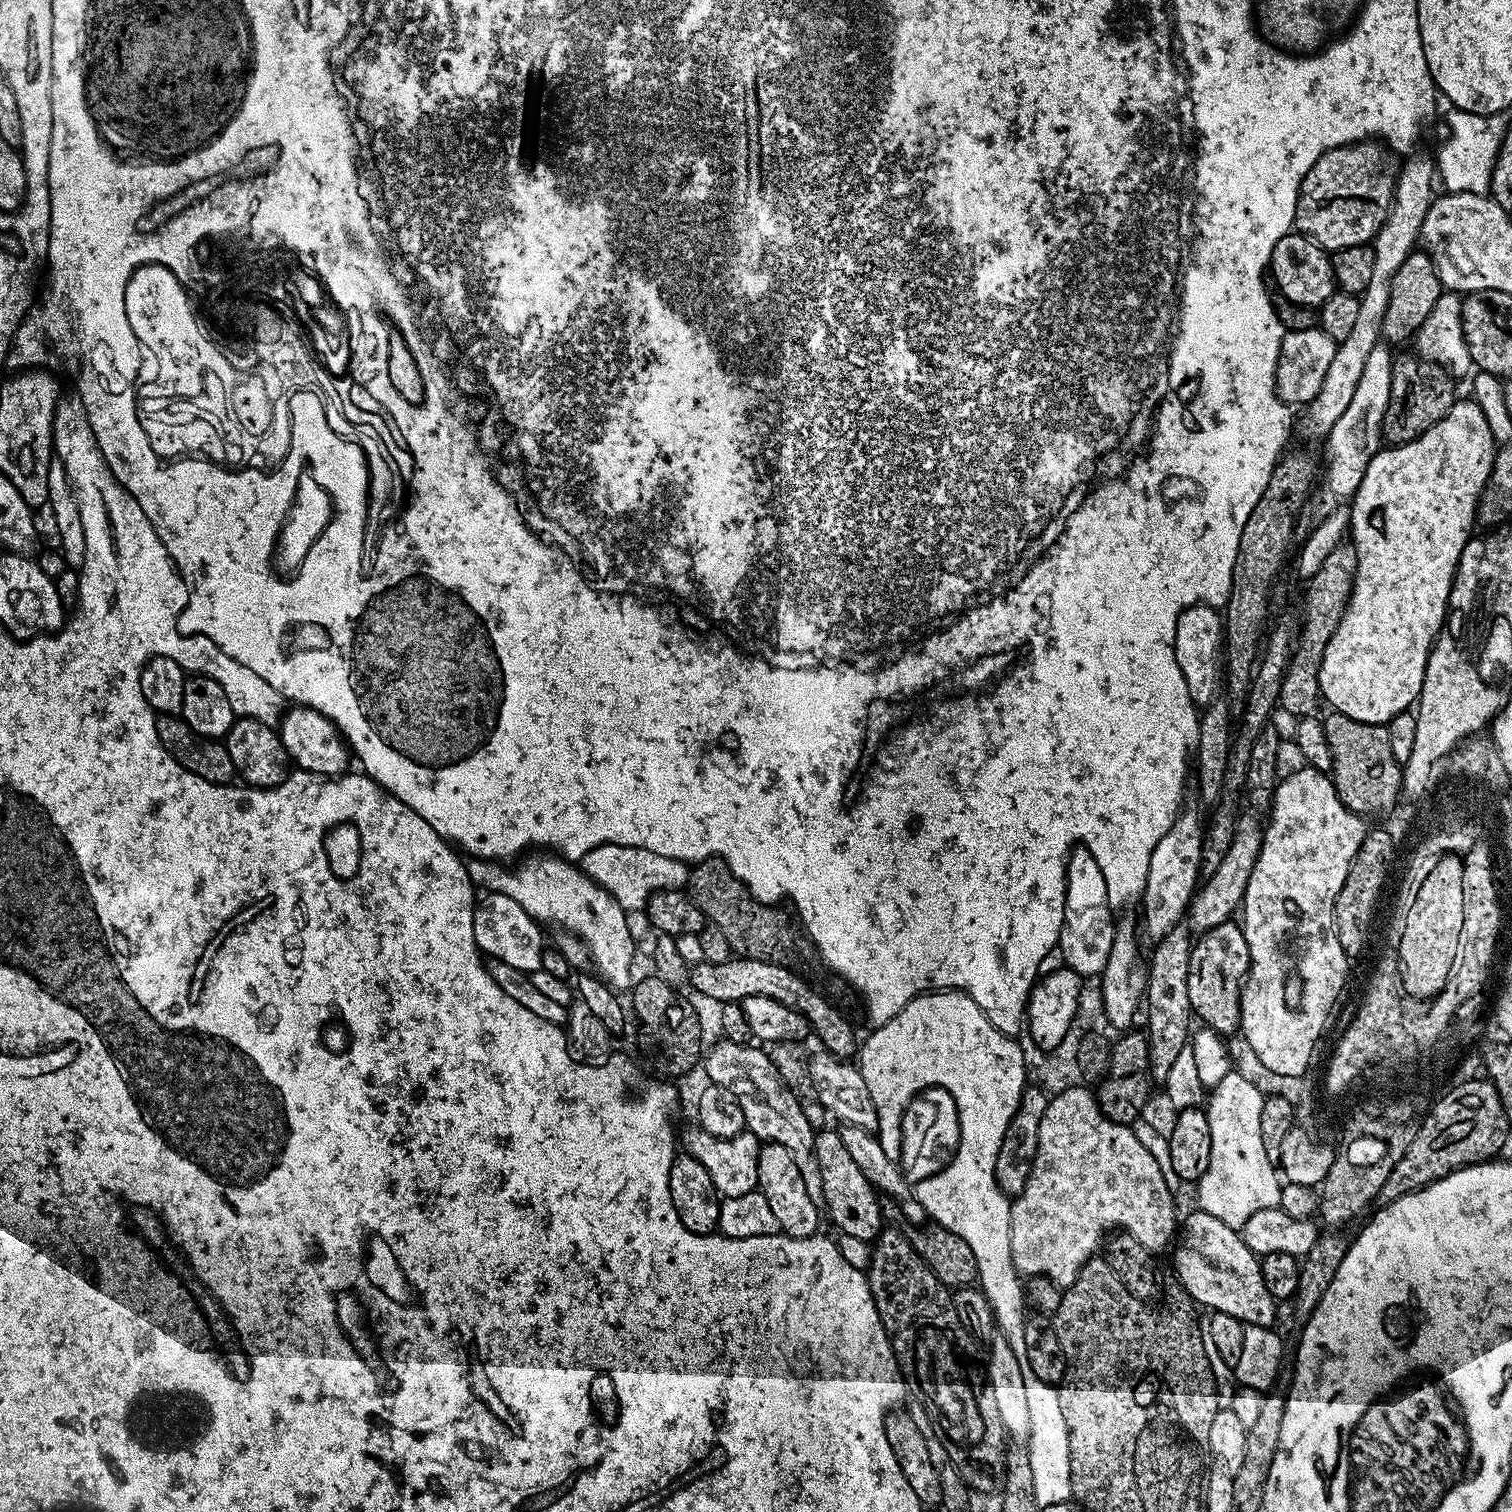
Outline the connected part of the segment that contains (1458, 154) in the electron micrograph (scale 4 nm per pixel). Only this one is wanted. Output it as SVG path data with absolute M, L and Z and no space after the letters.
M1459 110L1449 111L1448 137L1440 148L1440 162L1438 160L1438 180L1445 184L1448 192L1469 192L1470 194L1485 195L1492 186L1492 167L1496 161L1496 155L1500 149L1500 143L1504 132L1510 127L1509 117L1504 114L1494 116L1483 116L1473 112L1462 112Z

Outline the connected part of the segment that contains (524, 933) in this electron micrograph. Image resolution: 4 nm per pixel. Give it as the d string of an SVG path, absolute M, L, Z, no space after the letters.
M488 892L474 909L474 942L485 957L505 960L519 972L539 972L540 959L546 947L541 925L514 898L501 892Z

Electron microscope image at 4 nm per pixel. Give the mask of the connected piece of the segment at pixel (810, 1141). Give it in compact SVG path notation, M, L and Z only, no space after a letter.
M721 1039L712 1049L707 1049L702 1060L702 1069L713 1084L729 1088L738 1098L744 1115L744 1126L761 1142L786 1146L794 1156L796 1165L804 1177L810 1200L818 1209L823 1209L825 1194L822 1191L822 1174L819 1173L817 1156L814 1154L815 1127L809 1122L803 1102L785 1085L772 1064L769 1053L763 1047L754 1048L751 1043L739 1044Z

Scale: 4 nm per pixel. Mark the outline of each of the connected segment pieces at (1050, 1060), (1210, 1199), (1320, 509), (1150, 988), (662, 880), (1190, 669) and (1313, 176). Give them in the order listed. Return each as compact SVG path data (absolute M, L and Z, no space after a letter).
M1085 983L1081 987L1079 1001L1076 1003L1074 1019L1070 1022L1065 1037L1062 1038L1062 1041L1052 1052L1047 1053L1037 1049L1036 1043L1026 1028L1022 1028L1017 1032L1016 1039L1019 1042L1019 1048L1022 1050L1027 1083L1031 1087L1042 1089L1050 1096L1064 1093L1070 1088L1079 1087L1082 1082L1077 1061L1080 1040L1084 1039L1084 1036L1089 1033L1107 1033L1109 1028L1108 1015L1105 1012L1105 1002L1102 998L1099 983Z
M1233 1070L1210 1089L1209 1096L1206 1111L1210 1122L1210 1166L1194 1191L1200 1199L1199 1211L1214 1214L1214 1218L1222 1218L1222 1222L1240 1230L1258 1210L1275 1208L1280 1203L1282 1180L1277 1165L1266 1158L1258 1131L1265 1093L1239 1070Z
M1379 342L1374 346L1367 355L1362 376L1358 379L1358 386L1351 395L1351 401L1343 411L1342 418L1334 422L1330 434L1326 437L1326 443L1323 445L1325 448L1324 460L1322 456L1322 475L1310 497L1313 521L1326 519L1328 515L1334 513L1334 510L1351 501L1371 459L1382 449L1386 406L1390 402L1393 359L1393 349L1387 343Z
M1187 923L1175 924L1168 935L1155 945L1152 965L1146 968L1146 1012L1148 1008L1148 1028L1146 1035L1150 1041L1152 1058L1152 1079L1156 1082L1167 1081L1170 1066L1178 1059L1178 1054L1190 1044L1190 998L1186 978L1190 966L1190 954L1194 943L1194 933Z
M621 844L594 846L594 850L581 858L578 867L595 884L608 891L624 907L625 912L647 909L648 899L656 892L683 889L687 885L690 871L685 861L666 858L666 854L654 854L654 850L642 850Z
M1195 604L1184 609L1176 620L1174 630L1174 658L1178 658L1178 670L1186 678L1190 698L1198 706L1207 706L1217 699L1222 688L1222 616L1210 604Z
M1372 138L1329 150L1322 162L1315 164L1300 183L1295 231L1299 235L1310 237L1315 244L1332 254L1340 253L1343 248L1372 242L1388 218L1396 190L1396 179L1400 173L1401 165L1396 162L1395 154L1388 151L1392 150L1387 143L1377 142Z

